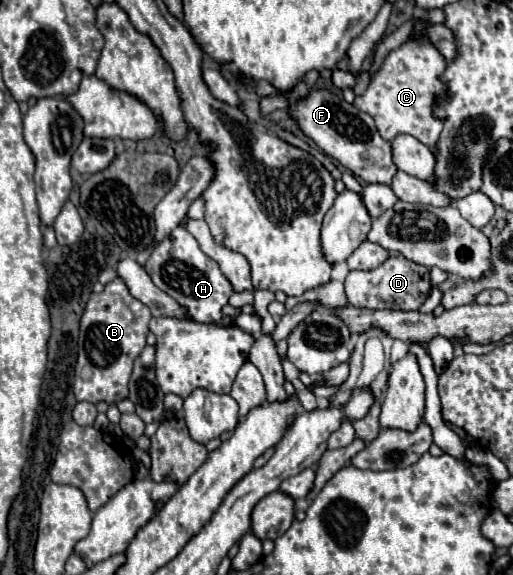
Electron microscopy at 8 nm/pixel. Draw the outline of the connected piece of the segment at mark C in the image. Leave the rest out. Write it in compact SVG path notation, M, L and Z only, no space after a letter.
M418 20L414 24L412 36L400 48L392 50L386 56L382 68L374 74L368 90L362 96L356 96L354 106L374 118L376 128L384 140L392 142L400 134L410 134L434 150L444 128L444 120L434 116L434 110L448 94L448 84L440 80L448 62L428 40L428 36L420 34L428 26L430 22L426 20Z

